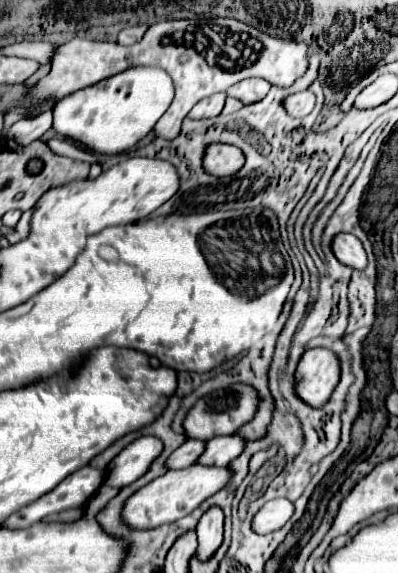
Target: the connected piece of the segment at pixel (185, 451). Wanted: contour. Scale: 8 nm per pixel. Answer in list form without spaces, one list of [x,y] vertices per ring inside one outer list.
[[[186,440],[166,462],[168,468],[186,468],[202,456],[202,448],[206,448],[206,440]]]

